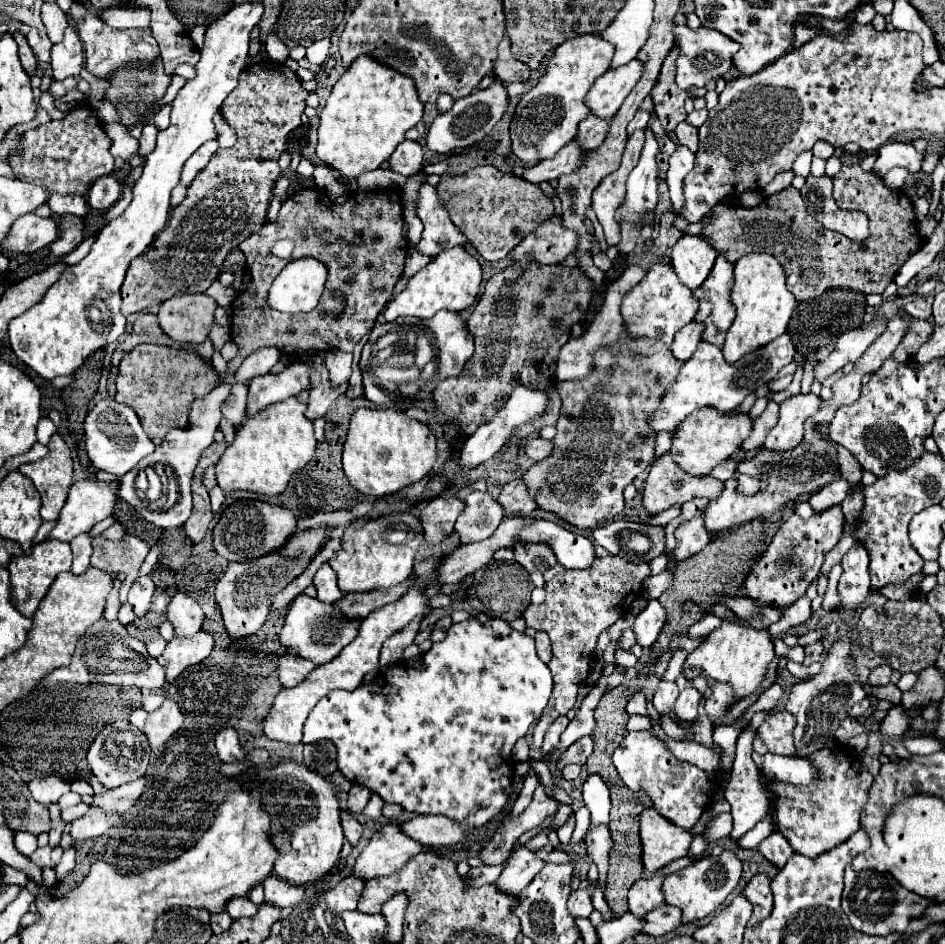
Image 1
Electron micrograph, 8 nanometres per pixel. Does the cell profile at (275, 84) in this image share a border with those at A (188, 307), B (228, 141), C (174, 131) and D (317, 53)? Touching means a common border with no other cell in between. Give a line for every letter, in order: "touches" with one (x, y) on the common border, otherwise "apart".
A: touches (180, 294)
B: touches (230, 127)
C: touches (137, 257)
D: apart

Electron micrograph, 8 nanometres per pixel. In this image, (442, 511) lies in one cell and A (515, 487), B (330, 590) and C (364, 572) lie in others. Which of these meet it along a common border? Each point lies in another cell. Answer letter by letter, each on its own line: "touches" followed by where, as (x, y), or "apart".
A: apart
B: apart
C: touches (423, 528)

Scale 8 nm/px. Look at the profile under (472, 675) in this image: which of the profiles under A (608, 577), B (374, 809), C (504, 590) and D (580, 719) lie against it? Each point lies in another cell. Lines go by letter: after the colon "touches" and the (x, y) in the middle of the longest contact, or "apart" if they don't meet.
A: touches (551, 691)
B: touches (380, 796)
C: touches (500, 618)
D: apart

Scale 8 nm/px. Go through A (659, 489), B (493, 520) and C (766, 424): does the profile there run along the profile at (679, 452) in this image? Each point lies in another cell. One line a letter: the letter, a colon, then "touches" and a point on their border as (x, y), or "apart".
A: touches (685, 469)
B: apart
C: touches (749, 435)

